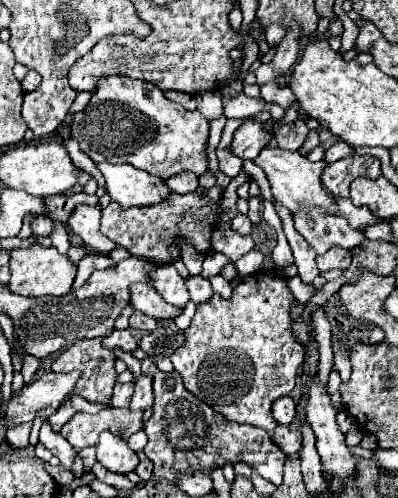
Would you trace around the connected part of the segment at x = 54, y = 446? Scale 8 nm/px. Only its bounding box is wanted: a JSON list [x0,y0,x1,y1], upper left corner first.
[39,423,77,471]

